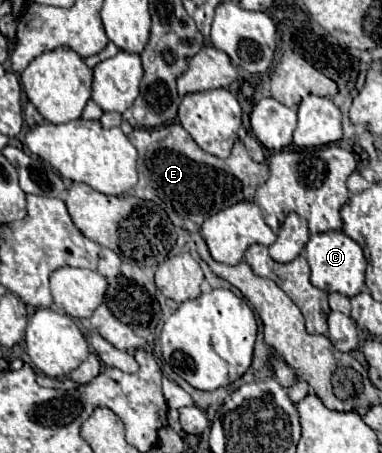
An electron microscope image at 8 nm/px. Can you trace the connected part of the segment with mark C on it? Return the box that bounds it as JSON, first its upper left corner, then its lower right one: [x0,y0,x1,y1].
[306,231,366,297]

